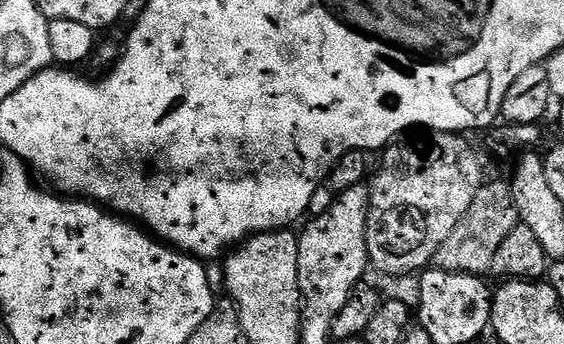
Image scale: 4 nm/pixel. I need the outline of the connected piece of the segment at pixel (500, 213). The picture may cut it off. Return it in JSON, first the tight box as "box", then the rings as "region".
{"box":[432,180,520,275],"region":[[[508,180],[493,181],[481,186],[481,190],[475,195],[467,215],[443,239],[439,251],[435,251],[432,264],[436,268],[448,273],[475,273],[485,275],[490,272],[495,263],[495,254],[499,252],[503,239],[515,231],[515,227],[520,222],[520,211],[517,209],[516,199],[513,195],[512,184]]]}

